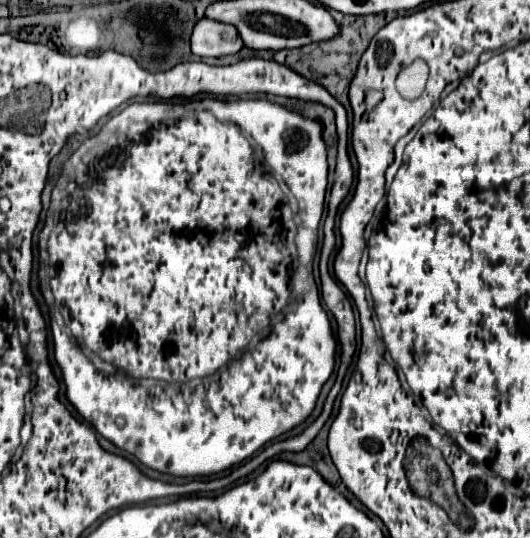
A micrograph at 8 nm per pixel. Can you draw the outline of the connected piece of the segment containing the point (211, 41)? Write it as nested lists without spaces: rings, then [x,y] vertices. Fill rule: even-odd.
[[[211,18],[199,20],[191,36],[191,50],[195,56],[219,58],[227,54],[237,54],[243,46],[245,44],[235,26]]]

